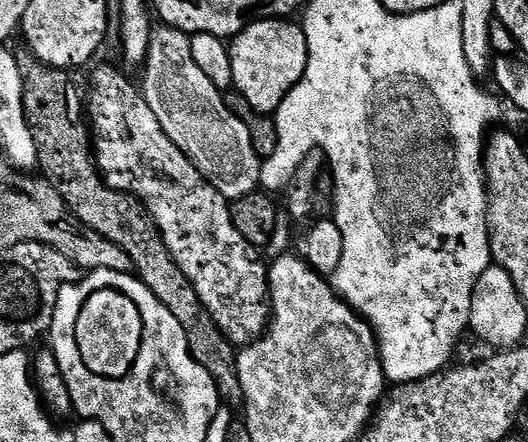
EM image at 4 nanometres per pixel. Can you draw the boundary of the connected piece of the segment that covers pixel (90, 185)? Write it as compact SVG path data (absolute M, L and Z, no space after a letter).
M31 51L23 52L16 53L18 71L22 75L22 103L38 147L39 168L43 176L55 187L58 195L62 195L81 225L98 231L98 235L110 239L110 243L122 247L122 251L130 255L135 276L166 305L166 311L182 323L190 355L202 363L206 371L210 371L221 402L229 410L243 410L242 383L236 374L237 346L224 336L212 317L202 315L198 291L194 291L186 275L182 275L178 263L174 263L148 208L131 193L109 189L101 177L92 152L92 131L86 120L85 98L79 88L60 89L62 79L69 70L55 69L39 61Z

